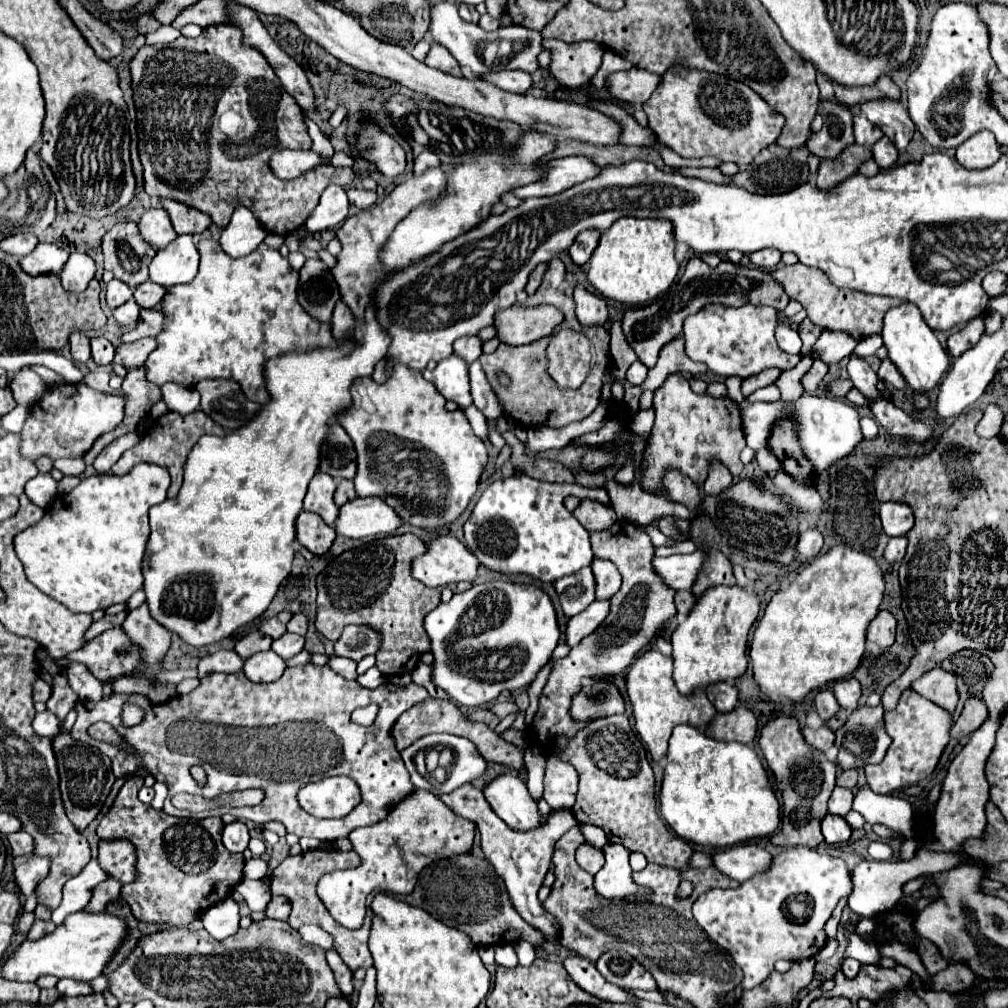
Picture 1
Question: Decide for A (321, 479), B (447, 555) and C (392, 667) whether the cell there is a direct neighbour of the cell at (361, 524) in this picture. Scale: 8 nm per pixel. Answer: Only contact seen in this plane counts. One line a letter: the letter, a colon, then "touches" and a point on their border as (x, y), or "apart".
A: touches (337, 517)
B: apart
C: touches (381, 535)

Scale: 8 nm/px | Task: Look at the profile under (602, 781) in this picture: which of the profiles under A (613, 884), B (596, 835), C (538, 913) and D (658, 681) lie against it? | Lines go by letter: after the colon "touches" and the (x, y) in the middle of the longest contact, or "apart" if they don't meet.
A: touches (619, 844)
B: touches (598, 827)
C: touches (574, 816)
D: touches (642, 743)

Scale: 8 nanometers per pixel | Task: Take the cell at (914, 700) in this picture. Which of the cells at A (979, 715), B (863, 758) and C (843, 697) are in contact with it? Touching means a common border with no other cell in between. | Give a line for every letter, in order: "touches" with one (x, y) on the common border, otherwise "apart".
A: touches (949, 730)
B: touches (888, 746)
C: apart

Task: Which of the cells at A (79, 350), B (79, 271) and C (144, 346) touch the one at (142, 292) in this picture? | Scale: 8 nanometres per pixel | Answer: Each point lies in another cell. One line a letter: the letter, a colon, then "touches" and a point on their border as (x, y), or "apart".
A: apart
B: apart
C: apart

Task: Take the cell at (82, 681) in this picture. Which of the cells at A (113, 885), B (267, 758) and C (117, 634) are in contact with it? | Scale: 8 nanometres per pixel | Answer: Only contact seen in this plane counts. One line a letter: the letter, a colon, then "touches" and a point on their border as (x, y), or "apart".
A: apart
B: touches (91, 700)
C: touches (86, 667)

